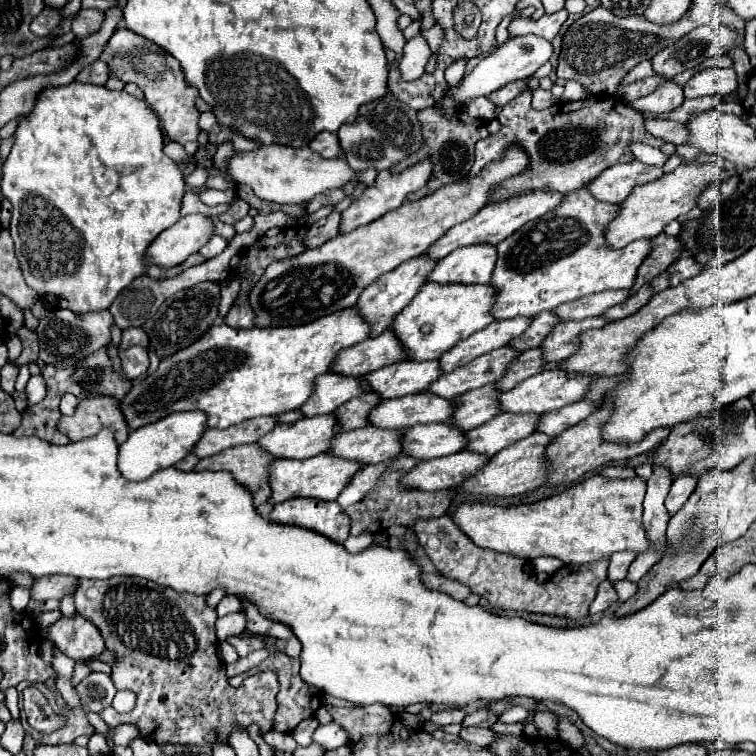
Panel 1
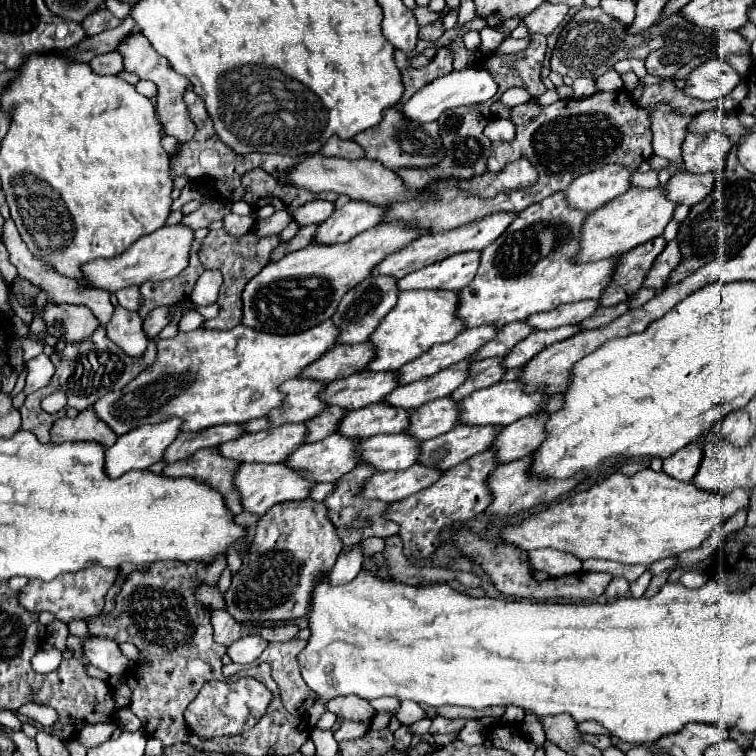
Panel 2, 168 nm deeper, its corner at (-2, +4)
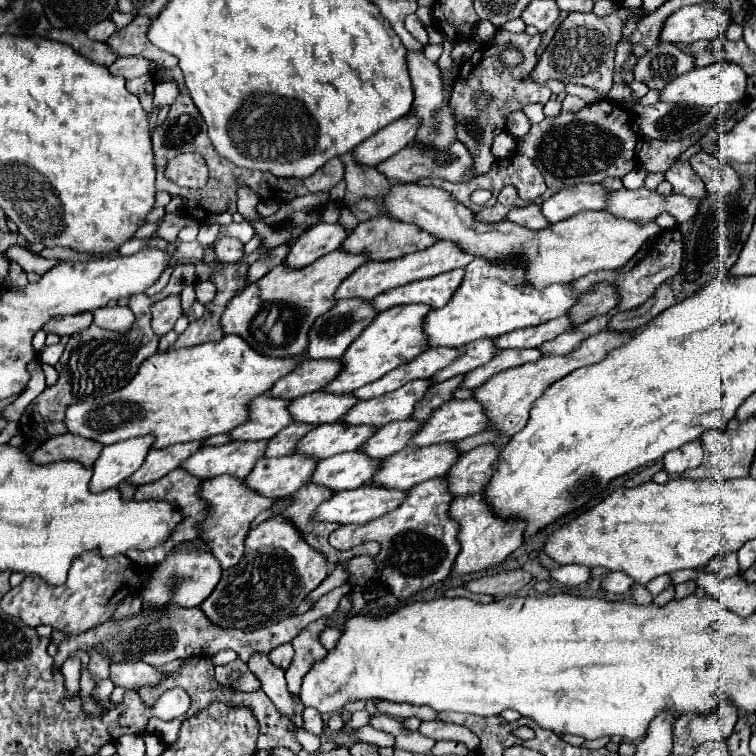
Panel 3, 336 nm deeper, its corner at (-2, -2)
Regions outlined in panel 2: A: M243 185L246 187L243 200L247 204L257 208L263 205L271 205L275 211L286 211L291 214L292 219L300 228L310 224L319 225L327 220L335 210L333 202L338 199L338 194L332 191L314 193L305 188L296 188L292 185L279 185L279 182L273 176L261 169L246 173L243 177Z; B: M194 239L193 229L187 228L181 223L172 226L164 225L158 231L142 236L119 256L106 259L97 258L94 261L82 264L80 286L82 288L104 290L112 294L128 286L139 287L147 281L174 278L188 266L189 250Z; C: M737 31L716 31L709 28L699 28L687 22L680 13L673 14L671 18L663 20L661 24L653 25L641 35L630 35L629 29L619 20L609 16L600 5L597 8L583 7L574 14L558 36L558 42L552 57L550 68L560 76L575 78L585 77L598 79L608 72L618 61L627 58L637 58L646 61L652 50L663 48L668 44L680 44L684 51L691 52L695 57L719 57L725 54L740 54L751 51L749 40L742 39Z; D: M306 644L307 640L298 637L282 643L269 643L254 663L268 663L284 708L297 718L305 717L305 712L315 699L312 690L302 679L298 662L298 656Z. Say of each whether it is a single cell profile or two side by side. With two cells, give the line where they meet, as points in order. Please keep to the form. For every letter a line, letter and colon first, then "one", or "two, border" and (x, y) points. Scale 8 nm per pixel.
A: two, border (332, 202), (323, 198), (311, 199), (300, 205), (292, 214)
B: one
C: one
D: one

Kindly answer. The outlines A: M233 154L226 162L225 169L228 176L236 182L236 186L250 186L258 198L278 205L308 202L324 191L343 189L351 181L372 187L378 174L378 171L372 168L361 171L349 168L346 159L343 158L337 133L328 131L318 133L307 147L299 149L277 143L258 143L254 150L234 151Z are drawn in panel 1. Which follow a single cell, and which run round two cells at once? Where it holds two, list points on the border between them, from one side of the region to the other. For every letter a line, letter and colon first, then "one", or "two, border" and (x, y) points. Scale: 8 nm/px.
A: two, border (307, 147), (327, 158), (342, 157)

